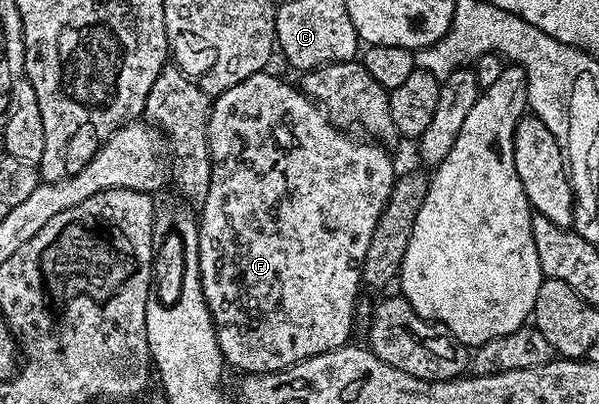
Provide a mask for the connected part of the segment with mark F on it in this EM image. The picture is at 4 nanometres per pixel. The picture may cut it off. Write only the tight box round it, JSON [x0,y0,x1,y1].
[199,70,395,375]

